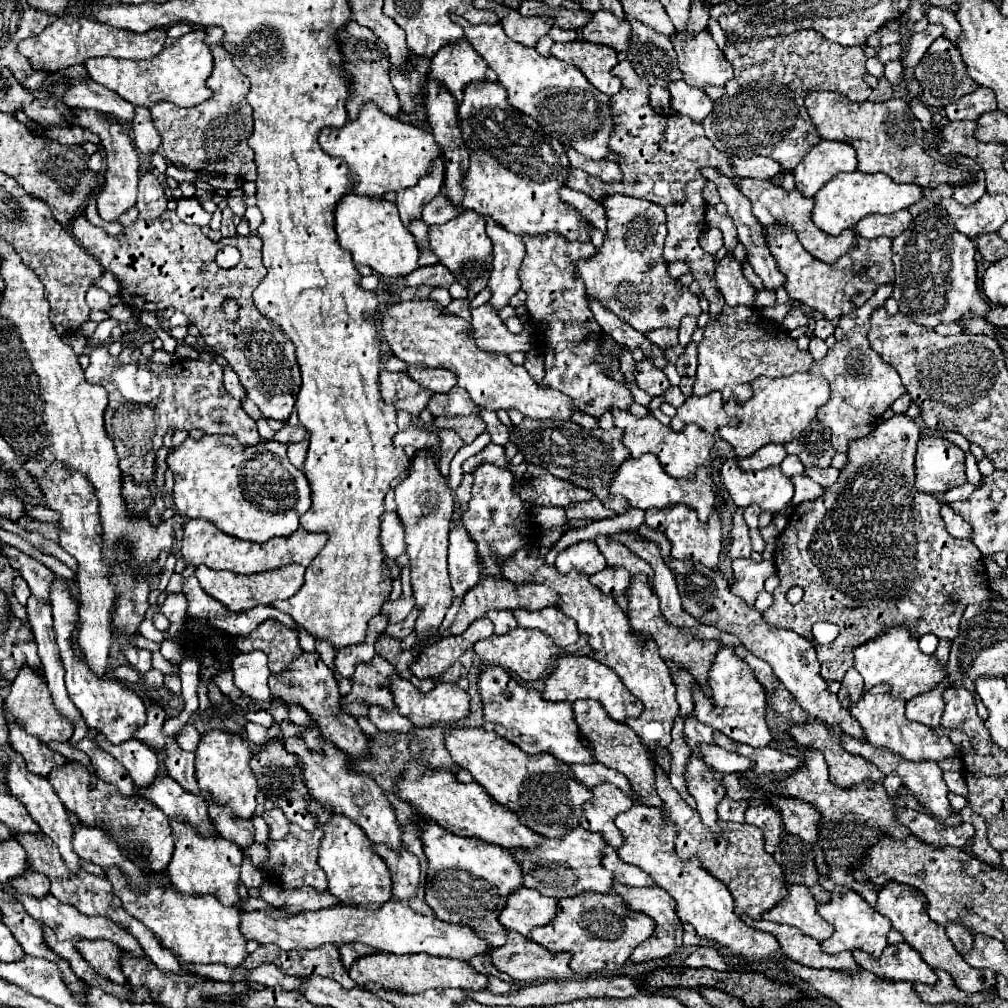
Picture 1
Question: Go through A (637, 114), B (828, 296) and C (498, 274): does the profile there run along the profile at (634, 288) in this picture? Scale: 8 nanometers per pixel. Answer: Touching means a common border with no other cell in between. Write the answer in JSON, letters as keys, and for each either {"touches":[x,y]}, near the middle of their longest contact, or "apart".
{"A":{"touches":[653,203]},"B":"apart","C":"apart"}

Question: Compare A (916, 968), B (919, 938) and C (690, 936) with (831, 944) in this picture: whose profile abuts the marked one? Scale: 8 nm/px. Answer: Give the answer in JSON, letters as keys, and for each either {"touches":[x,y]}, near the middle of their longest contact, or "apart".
{"A":{"touches":[868,953]},"B":{"touches":[884,915]},"C":"apart"}

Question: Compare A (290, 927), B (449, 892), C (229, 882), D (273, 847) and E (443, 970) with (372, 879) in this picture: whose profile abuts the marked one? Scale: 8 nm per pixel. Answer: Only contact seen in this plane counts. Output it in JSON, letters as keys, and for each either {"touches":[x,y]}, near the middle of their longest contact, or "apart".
{"A":{"touches":[364,907]},"B":"apart","C":"apart","D":{"touches":[318,855]},"E":"apart"}

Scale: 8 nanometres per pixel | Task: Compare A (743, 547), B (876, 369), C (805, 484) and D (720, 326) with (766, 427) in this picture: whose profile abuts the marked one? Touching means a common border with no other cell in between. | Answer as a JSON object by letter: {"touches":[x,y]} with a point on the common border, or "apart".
{"A":"apart","B":{"touches":[827,385]},"C":"apart","D":{"touches":[758,377]}}

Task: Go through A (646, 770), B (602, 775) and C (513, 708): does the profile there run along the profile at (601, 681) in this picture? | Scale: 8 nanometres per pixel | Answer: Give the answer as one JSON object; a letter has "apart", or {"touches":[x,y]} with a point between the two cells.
{"A":{"touches":[602,706]},"B":"apart","C":{"touches":[554,701]}}

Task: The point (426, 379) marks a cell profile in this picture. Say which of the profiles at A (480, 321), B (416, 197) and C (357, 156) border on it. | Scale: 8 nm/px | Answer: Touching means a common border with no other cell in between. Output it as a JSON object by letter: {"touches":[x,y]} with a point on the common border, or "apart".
{"A":"apart","B":"apart","C":"apart"}

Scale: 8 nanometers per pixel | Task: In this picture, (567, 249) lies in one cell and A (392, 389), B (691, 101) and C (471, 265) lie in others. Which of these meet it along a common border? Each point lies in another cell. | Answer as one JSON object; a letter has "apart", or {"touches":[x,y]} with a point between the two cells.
{"A":"apart","B":"apart","C":"apart"}

